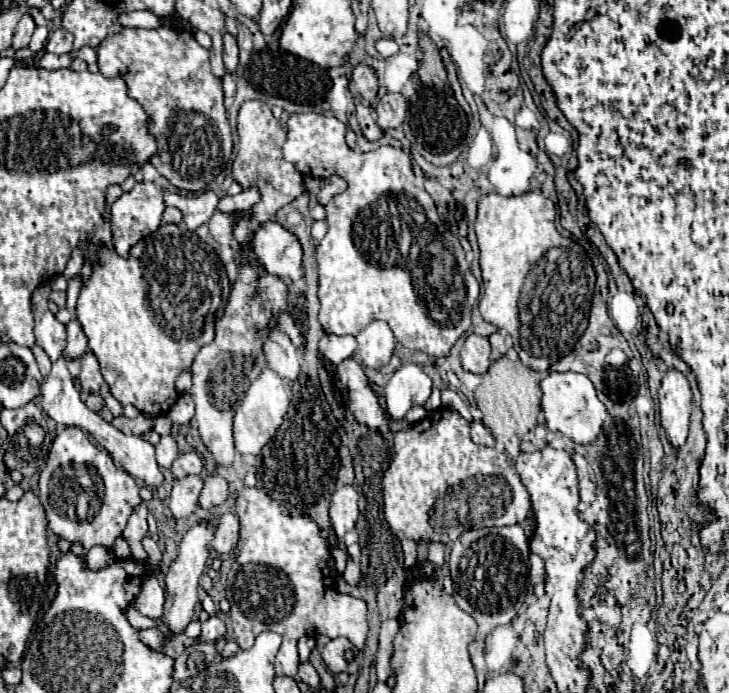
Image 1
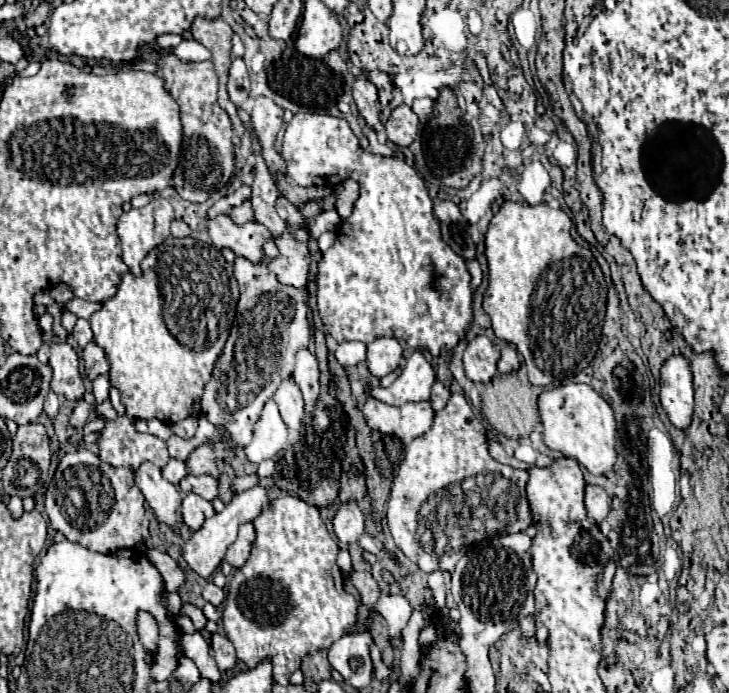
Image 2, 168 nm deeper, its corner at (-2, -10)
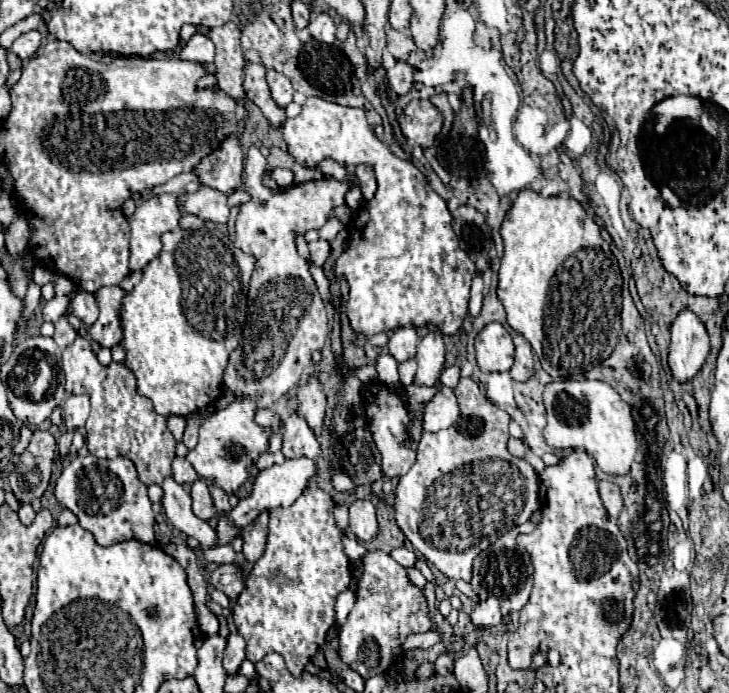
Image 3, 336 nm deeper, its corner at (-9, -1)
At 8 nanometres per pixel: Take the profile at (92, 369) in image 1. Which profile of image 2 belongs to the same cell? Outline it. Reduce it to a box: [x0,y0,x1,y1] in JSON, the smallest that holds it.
[82,341,110,379]

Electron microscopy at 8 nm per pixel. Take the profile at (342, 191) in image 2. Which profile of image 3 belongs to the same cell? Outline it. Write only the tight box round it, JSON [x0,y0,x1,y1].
[355,166,375,200]

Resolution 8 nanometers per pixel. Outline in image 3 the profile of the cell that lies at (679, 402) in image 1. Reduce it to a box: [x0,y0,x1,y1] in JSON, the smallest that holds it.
[669,310,709,384]

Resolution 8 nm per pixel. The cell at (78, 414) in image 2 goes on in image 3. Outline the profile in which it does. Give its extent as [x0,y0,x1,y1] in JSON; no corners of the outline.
[63,394,91,430]

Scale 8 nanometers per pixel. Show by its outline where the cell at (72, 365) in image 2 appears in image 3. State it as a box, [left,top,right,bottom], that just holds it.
[63,336,175,484]

